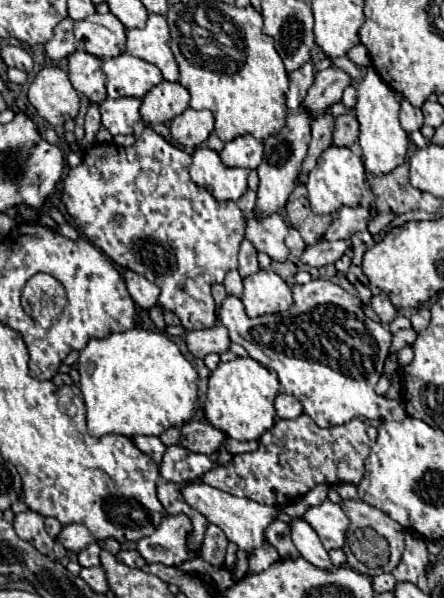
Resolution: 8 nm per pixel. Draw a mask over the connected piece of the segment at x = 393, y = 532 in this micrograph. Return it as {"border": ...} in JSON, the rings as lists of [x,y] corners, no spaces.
{"border":[[[359,498],[343,500],[341,508],[345,510],[345,514],[349,518],[349,528],[347,528],[347,536],[345,536],[345,544],[343,544],[343,552],[347,556],[347,566],[351,566],[353,570],[367,574],[367,576],[391,572],[399,564],[401,554],[405,550],[403,526],[399,526],[399,522],[395,522],[393,518],[383,514],[379,508],[367,504]]]}

